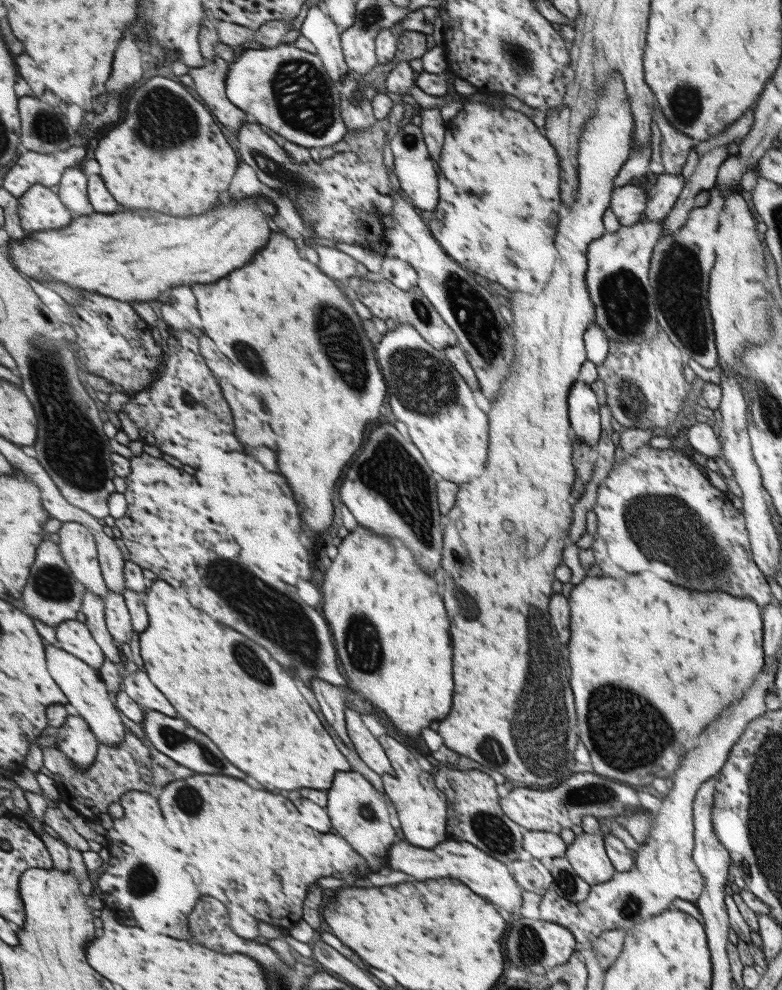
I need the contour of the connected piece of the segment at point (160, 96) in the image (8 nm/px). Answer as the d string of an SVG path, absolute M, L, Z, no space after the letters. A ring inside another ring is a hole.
M164 76L150 79L140 90L136 90L134 98L128 104L126 120L108 132L108 136L99 142L96 159L102 162L102 176L108 182L108 188L126 208L142 208L142 210L158 210L172 216L195 216L206 214L214 206L220 204L222 194L231 189L240 166L240 156L228 138L218 130L216 115L190 92L184 84L170 80Z

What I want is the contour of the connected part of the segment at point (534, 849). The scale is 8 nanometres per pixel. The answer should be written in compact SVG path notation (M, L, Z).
M525 830L524 850L543 863L564 857L567 852L567 843L558 834L547 830Z

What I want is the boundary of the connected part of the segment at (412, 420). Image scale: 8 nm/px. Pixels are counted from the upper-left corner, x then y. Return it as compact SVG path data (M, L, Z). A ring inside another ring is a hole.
M398 323L396 329L382 335L376 360L388 378L390 408L406 424L411 441L422 451L428 466L454 484L479 478L489 453L489 420L445 352L435 350L410 324Z

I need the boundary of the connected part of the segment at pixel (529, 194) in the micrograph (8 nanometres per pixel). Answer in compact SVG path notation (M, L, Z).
M464 100L457 116L446 121L446 142L440 164L440 202L432 212L432 234L444 242L444 250L473 273L497 282L512 292L536 292L536 284L550 276L540 274L542 264L548 272L556 260L556 226L562 202L562 165L554 144L538 132L535 123L523 112L510 107L490 108L486 104Z

